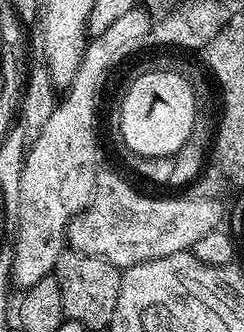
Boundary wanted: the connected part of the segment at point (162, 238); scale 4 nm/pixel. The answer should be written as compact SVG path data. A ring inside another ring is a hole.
M106 168L101 169L96 176L92 202L67 226L67 245L73 251L88 253L91 256L104 256L121 270L152 261L154 258L189 251L194 242L198 242L203 235L221 227L225 207L221 201L202 198L192 200L146 196L134 190L120 175Z

